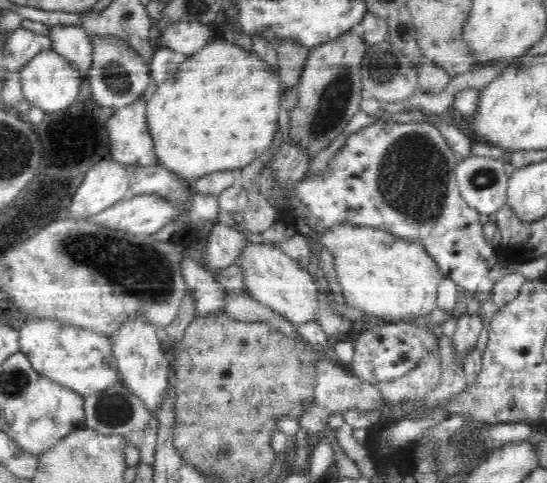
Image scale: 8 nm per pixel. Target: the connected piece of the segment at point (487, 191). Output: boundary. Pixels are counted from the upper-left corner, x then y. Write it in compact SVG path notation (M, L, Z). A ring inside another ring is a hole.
M470 154L461 158L455 168L458 188L467 205L476 209L480 214L494 214L498 208L507 202L508 177L504 172L504 160L499 158L484 158Z

